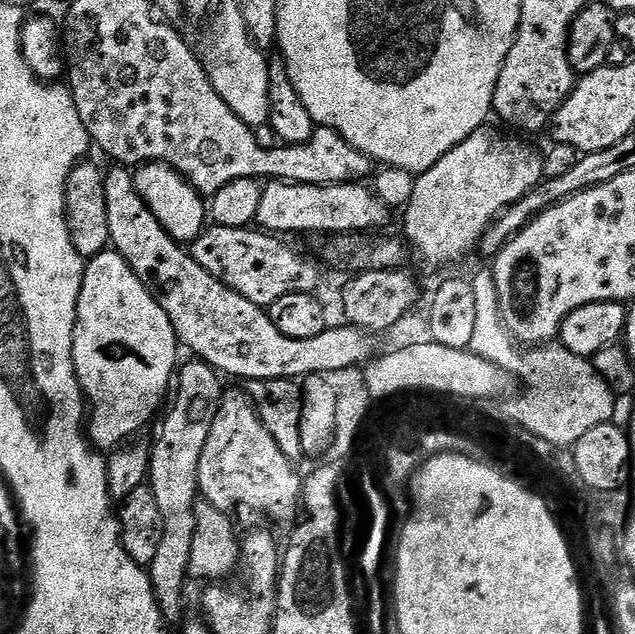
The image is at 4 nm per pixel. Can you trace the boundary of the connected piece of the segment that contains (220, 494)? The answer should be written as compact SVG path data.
M228 391L219 403L217 418L213 418L213 430L209 430L209 438L205 438L205 450L201 450L201 466L197 466L199 491L202 499L208 500L217 510L226 516L240 516L247 526L259 526L262 520L272 520L275 524L283 524L286 520L294 521L301 512L301 497L303 495L303 480L301 472L285 454L281 454L281 446L273 442L273 434L265 430L261 418L251 405L251 398L246 391Z

